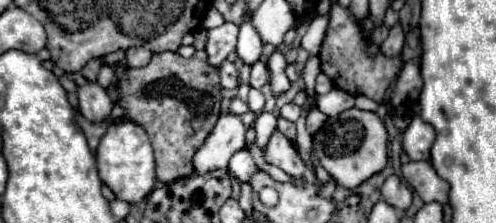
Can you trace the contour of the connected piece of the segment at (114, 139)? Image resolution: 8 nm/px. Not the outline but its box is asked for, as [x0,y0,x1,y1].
[96,121,156,203]

